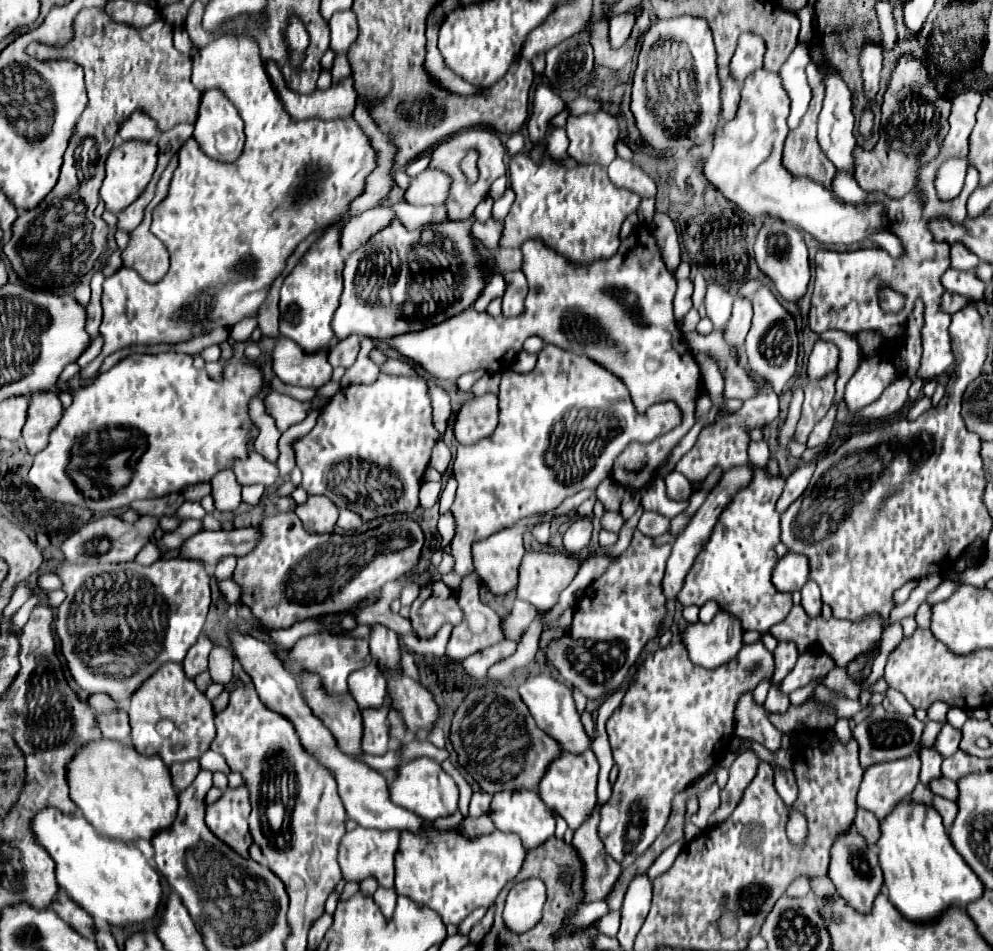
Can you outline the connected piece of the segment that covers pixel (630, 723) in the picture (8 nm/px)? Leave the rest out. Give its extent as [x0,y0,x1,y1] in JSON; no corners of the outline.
[597,642,775,866]

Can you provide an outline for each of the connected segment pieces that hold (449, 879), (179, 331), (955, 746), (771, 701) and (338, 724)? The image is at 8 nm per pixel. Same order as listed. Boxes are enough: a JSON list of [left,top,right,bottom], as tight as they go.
[[395,830,525,926],[81,36,377,378],[933,724,961,758],[763,686,789,714],[299,674,363,756]]

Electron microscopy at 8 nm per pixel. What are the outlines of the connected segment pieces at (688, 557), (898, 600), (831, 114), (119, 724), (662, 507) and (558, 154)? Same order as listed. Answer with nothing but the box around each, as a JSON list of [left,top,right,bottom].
[[663,468,751,600],[893,581,917,606],[819,70,857,170],[97,710,133,746],[641,474,689,519],[547,128,569,160]]

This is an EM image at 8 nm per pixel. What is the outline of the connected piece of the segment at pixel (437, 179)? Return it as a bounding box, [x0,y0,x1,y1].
[405,168,451,206]

